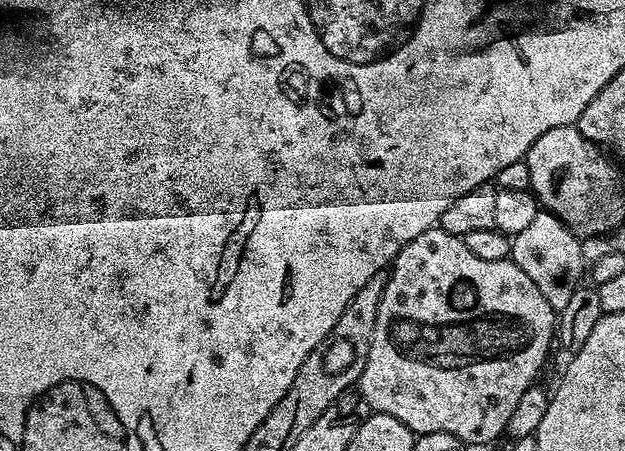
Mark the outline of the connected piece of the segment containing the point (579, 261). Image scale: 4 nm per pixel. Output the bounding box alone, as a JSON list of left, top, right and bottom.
[512,210,587,314]

